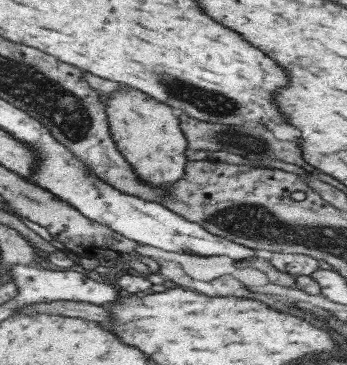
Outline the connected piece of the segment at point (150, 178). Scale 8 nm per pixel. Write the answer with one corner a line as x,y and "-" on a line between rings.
128,85
109,95
108,113
113,139
139,177
160,189
167,189
178,182
185,174
186,160
182,152
186,150
187,140
178,128
172,107

